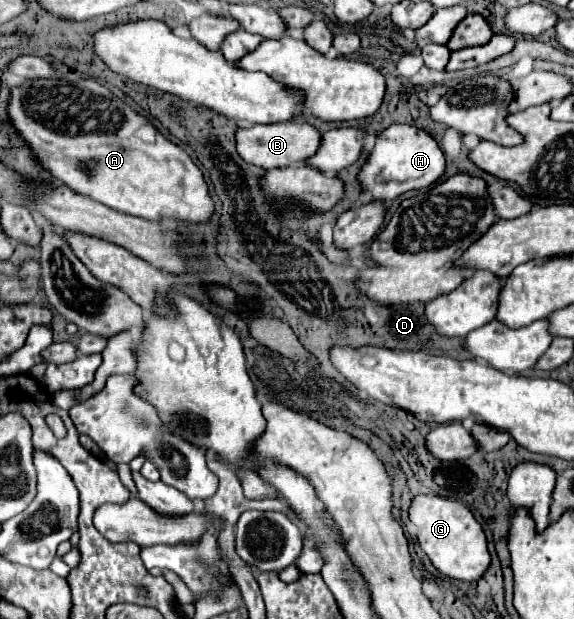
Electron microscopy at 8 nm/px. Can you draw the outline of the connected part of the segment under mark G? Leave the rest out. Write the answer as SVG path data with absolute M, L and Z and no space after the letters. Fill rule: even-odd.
M416 496L416 502L410 506L410 520L418 526L418 542L422 550L428 554L432 564L446 576L466 580L466 582L476 582L484 576L484 572L490 566L490 552L488 552L488 542L482 526L470 512L470 508L458 500L442 498L442 496Z

